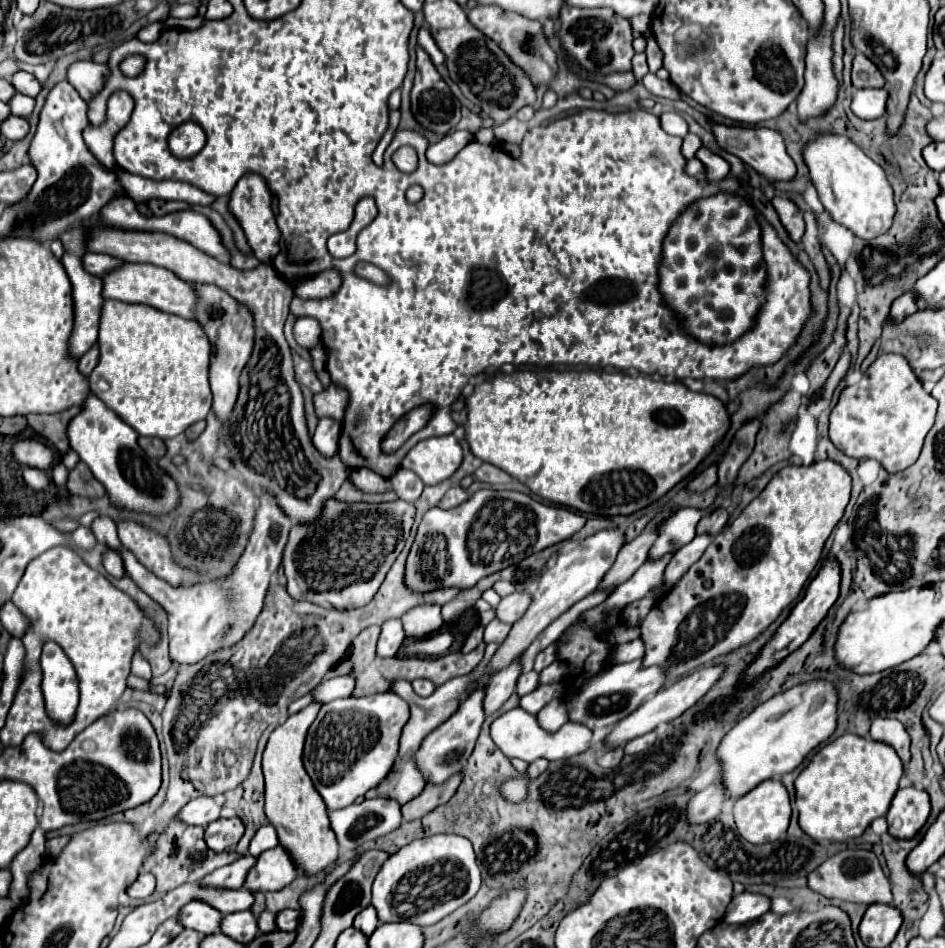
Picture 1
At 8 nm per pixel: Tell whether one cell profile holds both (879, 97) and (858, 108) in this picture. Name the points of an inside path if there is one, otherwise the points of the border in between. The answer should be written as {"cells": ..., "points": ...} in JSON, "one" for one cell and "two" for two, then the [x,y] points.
{"cells":"one","points":[[870,108]]}

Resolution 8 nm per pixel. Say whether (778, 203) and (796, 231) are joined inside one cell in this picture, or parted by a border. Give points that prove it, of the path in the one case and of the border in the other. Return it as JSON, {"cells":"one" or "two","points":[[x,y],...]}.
{"cells":"one","points":[[787,217]]}

